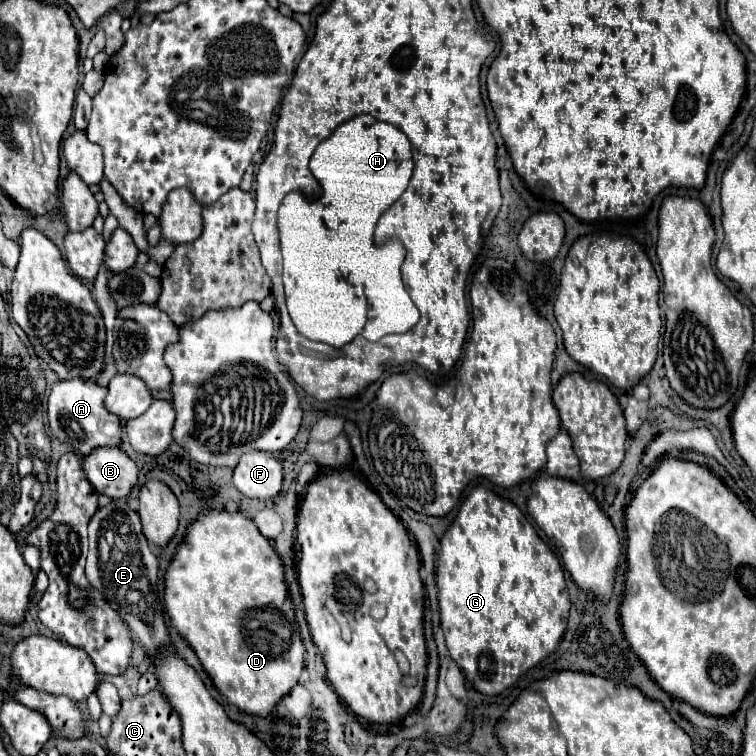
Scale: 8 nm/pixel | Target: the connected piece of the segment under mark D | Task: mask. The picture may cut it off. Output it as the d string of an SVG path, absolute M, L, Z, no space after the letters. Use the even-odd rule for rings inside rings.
M210 510L208 514L200 516L186 532L184 542L178 546L176 558L170 562L166 576L164 576L164 602L166 612L174 624L174 628L182 634L182 638L192 646L198 654L206 674L212 678L212 684L218 692L228 700L228 704L236 706L238 710L254 716L266 718L274 706L280 702L282 696L290 694L296 686L300 672L304 668L304 644L298 636L298 624L294 620L292 598L288 594L288 586L284 582L284 566L280 556L270 546L268 538L260 534L250 518L242 512L216 512ZM252 608L274 608L286 616L254 616L252 626L254 632L242 630L242 618Z

